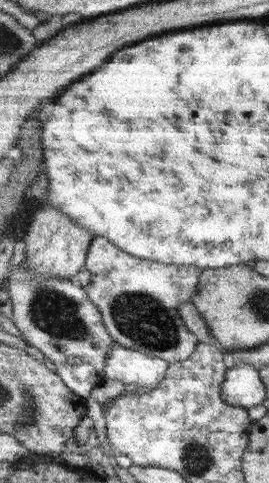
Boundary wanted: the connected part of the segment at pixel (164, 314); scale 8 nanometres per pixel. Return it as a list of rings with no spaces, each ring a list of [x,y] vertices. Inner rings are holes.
[[[96,237],[90,245],[86,268],[91,272],[92,280],[87,285],[88,296],[100,307],[105,327],[113,339],[127,348],[141,351],[153,358],[159,357],[169,363],[190,359],[200,342],[197,334],[191,332],[184,319],[179,315],[180,305],[192,301],[198,293],[202,270],[195,266],[165,265],[149,259],[139,259],[123,251],[106,237]]]

